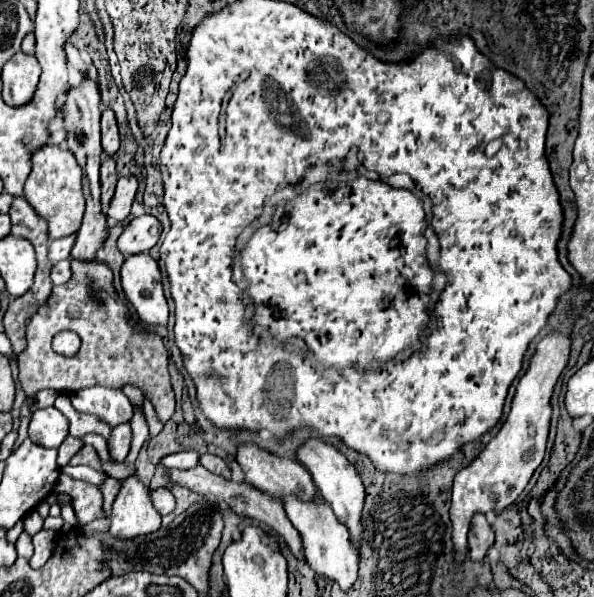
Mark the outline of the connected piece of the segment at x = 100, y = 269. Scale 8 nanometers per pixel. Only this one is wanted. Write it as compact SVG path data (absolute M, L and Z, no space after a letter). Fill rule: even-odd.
M72 259L70 265L72 265L72 279L68 283L52 289L50 299L46 301L44 307L38 309L38 313L30 319L30 325L26 329L28 345L18 355L18 369L20 369L18 379L22 383L24 393L30 397L40 389L54 389L58 393L72 395L72 393L86 389L86 387L92 387L92 385L104 385L110 389L122 389L124 385L134 385L144 393L144 399L148 399L154 405L158 419L162 423L166 423L176 409L176 401L174 401L174 391L172 391L170 375L168 375L168 351L166 351L162 339L152 331L136 333L132 329L128 309L120 301L114 285L112 285L112 271L106 263L102 263L102 261L74 261ZM64 329L76 331L82 339L82 347L74 357L56 355L50 347L52 337Z

